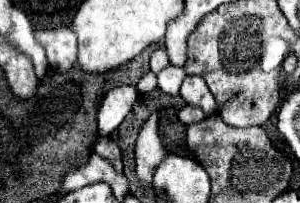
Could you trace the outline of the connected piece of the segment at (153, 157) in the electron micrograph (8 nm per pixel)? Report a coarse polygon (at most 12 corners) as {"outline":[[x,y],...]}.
{"outline":[[158,113],[136,141],[136,177],[152,187],[154,169],[166,155],[158,137]]}

